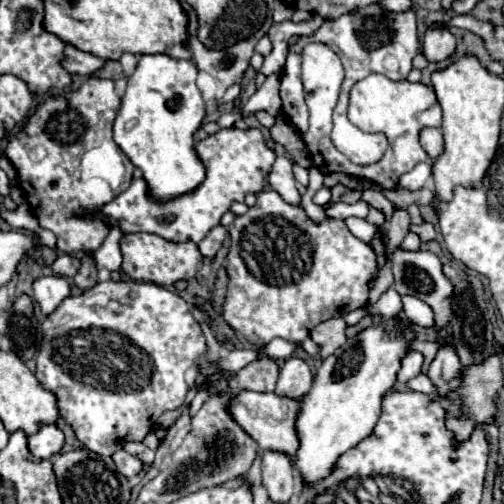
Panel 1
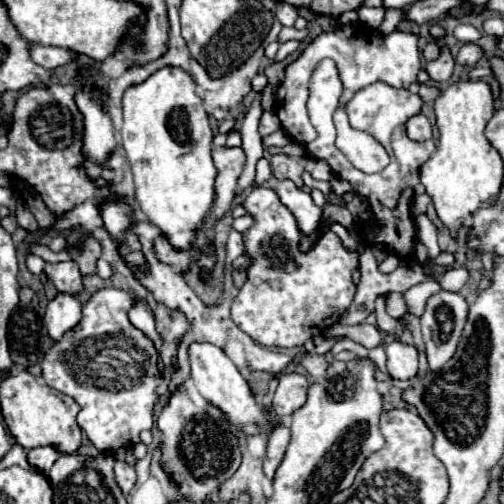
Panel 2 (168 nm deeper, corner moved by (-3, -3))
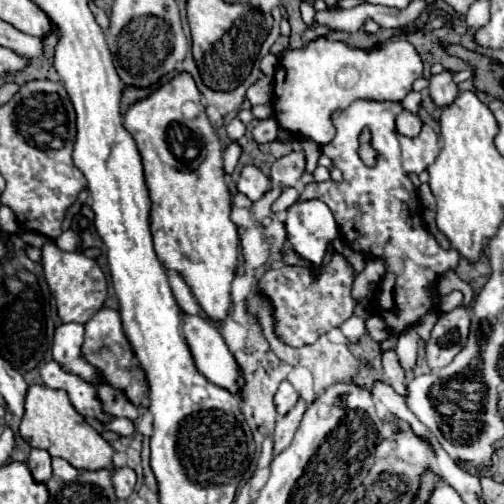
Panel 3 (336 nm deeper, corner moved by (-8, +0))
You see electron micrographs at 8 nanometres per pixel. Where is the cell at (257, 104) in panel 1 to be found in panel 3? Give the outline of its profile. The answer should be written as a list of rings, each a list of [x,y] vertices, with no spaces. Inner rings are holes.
[[[230,142],[230,144],[226,146],[226,150],[224,150],[224,170],[226,170],[228,174],[232,174],[232,170],[236,168],[240,154],[242,154],[242,148],[240,148],[238,142]]]

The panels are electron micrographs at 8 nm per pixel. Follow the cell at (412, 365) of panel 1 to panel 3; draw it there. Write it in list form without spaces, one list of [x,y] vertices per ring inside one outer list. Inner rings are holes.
[[[408,328],[400,334],[398,346],[396,346],[396,354],[400,358],[400,366],[408,372],[416,366],[416,358],[418,358],[418,334],[414,332],[414,328]]]

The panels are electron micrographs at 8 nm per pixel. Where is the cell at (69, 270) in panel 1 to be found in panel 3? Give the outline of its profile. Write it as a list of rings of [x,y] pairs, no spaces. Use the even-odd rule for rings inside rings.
[[[50,242],[42,248],[42,266],[46,282],[56,296],[58,316],[62,322],[86,324],[102,308],[106,300],[106,278],[94,260],[86,258],[80,252],[64,252],[56,248],[54,242]]]

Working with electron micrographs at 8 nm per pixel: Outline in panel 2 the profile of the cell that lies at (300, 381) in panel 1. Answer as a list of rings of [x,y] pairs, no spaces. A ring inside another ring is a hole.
[[[299,373],[281,375],[273,397],[273,411],[277,415],[291,415],[293,411],[297,411],[307,399],[307,387],[309,381]]]

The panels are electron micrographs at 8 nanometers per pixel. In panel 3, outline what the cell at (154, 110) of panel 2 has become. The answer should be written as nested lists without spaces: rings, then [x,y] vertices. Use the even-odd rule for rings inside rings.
[[[180,72],[166,84],[158,86],[152,94],[146,98],[134,102],[126,116],[124,116],[124,128],[132,134],[138,152],[142,156],[144,164],[144,178],[152,200],[150,210],[150,228],[154,238],[154,248],[162,264],[170,270],[176,270],[186,284],[192,288],[198,304],[202,310],[214,318],[222,320],[228,314],[230,308],[230,282],[236,274],[236,262],[238,262],[238,232],[236,224],[230,220],[232,210],[232,198],[224,184],[224,166],[222,166],[222,146],[216,134],[216,128],[206,118],[204,106],[202,106],[202,94],[196,88],[192,76],[188,72]],[[186,102],[194,102],[200,108],[200,114],[192,120],[188,120],[182,114],[182,106]]]

